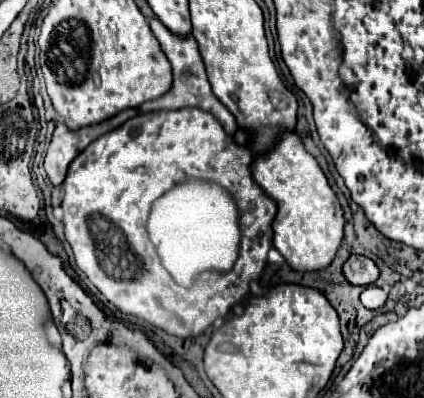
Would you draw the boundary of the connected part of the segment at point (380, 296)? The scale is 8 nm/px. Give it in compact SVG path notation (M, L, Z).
M374 284L366 286L366 288L362 290L362 294L360 294L360 300L362 300L362 304L364 304L366 308L370 308L370 310L376 310L376 308L384 306L386 298L388 298L388 294L386 294L382 288L374 286Z

